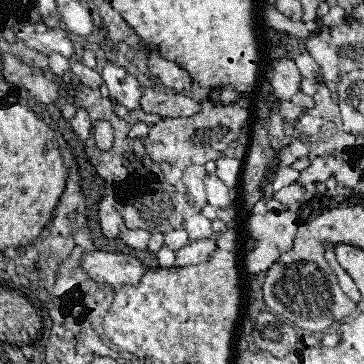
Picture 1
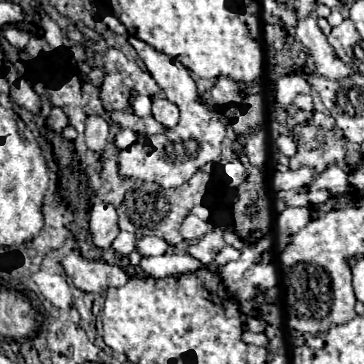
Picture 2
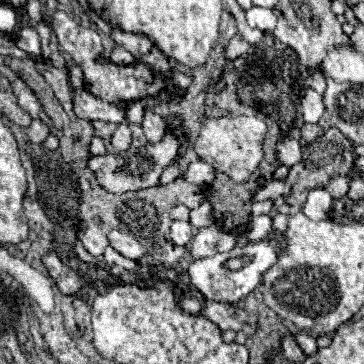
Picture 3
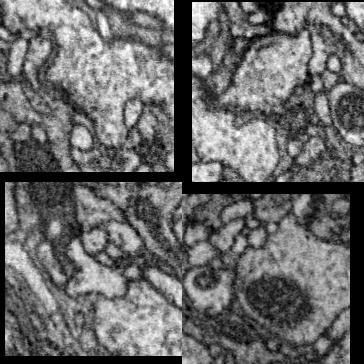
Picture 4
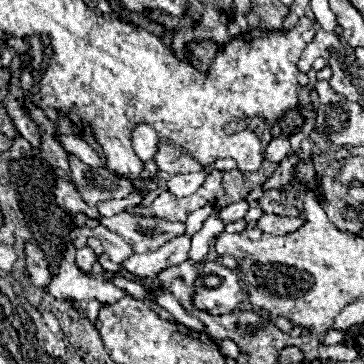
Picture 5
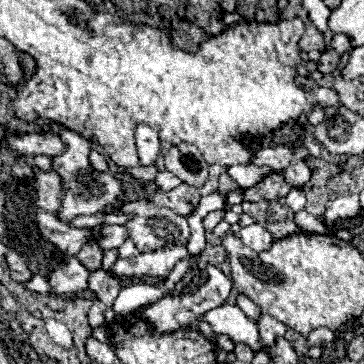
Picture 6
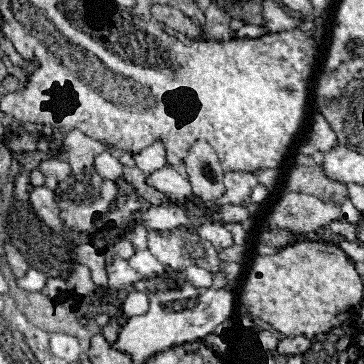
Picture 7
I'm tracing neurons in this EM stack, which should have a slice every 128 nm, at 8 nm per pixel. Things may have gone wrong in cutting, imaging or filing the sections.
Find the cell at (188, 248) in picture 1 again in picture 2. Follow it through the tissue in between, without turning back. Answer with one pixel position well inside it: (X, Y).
(208, 247)

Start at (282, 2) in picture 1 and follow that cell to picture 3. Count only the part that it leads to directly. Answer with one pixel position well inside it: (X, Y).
(344, 65)

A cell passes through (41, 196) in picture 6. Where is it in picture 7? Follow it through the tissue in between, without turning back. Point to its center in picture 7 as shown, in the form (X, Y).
(55, 170)

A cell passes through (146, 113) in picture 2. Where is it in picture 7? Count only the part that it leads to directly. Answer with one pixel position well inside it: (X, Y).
(154, 157)

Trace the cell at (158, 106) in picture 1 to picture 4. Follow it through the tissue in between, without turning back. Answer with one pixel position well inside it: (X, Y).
(149, 126)

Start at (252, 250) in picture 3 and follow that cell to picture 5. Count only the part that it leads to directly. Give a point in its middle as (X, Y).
(226, 298)

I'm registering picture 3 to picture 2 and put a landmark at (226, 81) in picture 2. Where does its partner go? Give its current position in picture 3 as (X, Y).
(210, 82)

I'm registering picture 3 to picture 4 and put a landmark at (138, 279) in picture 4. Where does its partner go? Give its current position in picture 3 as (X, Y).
(134, 288)

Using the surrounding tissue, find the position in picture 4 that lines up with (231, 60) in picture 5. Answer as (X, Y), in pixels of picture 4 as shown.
(238, 63)

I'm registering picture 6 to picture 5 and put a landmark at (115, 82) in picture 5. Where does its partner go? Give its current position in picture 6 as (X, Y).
(112, 82)

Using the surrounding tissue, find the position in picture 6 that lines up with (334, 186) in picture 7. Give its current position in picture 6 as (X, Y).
(352, 190)

